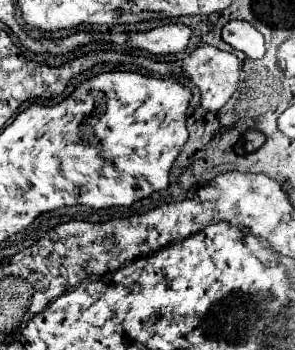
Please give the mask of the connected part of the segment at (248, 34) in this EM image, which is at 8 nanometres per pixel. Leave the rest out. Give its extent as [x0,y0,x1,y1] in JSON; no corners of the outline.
[222,21,264,59]

